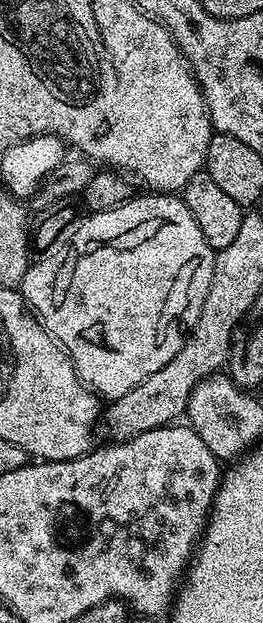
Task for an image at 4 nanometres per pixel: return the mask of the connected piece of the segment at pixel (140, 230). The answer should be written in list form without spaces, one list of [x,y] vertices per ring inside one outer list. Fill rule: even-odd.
[[[150,191],[145,194],[147,197],[131,196],[129,201],[123,205],[112,207],[108,211],[90,213],[80,223],[76,235],[68,244],[61,245],[58,249],[51,249],[48,253],[43,253],[37,259],[31,260],[30,266],[26,268],[20,282],[20,292],[22,300],[36,314],[42,323],[43,329],[70,354],[70,361],[74,364],[74,370],[78,376],[86,382],[99,398],[107,402],[120,399],[120,395],[128,395],[128,391],[135,389],[137,385],[142,385],[148,375],[156,375],[176,351],[180,351],[184,338],[187,336],[188,327],[193,327],[200,311],[204,307],[204,299],[208,295],[208,287],[212,283],[212,271],[214,270],[214,254],[216,250],[204,239],[204,231],[196,224],[196,219],[192,219],[192,211],[182,202],[181,196],[169,193]]]

